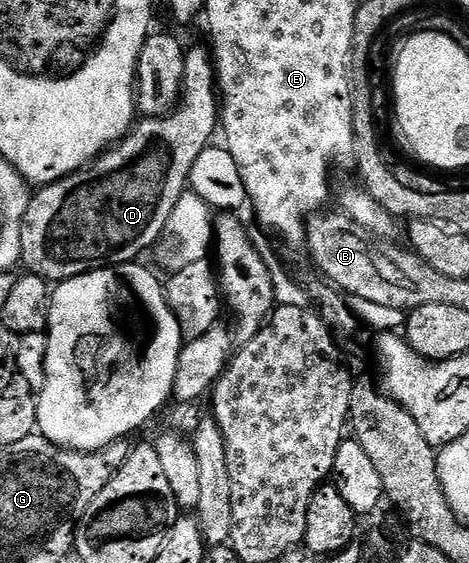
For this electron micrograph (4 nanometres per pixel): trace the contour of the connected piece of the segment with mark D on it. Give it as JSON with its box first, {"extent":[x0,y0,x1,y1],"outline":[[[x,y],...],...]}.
{"extent":[19,44,221,282],"outline":[[[195,44],[186,49],[183,53],[185,58],[185,74],[183,75],[183,89],[179,95],[179,103],[175,105],[172,112],[168,112],[166,116],[158,118],[143,118],[132,127],[131,131],[123,137],[117,144],[112,144],[106,152],[100,152],[91,163],[86,164],[83,168],[71,172],[67,176],[62,176],[60,180],[52,184],[42,185],[38,189],[39,192],[31,201],[26,201],[27,209],[21,212],[21,223],[19,225],[19,254],[21,264],[30,275],[39,276],[42,280],[48,282],[58,282],[60,280],[68,280],[74,276],[80,276],[86,272],[92,272],[98,268],[105,268],[113,264],[130,264],[140,259],[139,255],[148,248],[154,249],[158,245],[161,237],[167,228],[167,219],[169,214],[173,214],[173,206],[177,206],[177,202],[183,197],[183,193],[188,191],[189,177],[193,170],[193,162],[197,162],[197,158],[212,143],[211,140],[217,136],[217,129],[221,124],[221,98],[217,93],[217,69],[213,59],[213,52],[210,47]]]}

